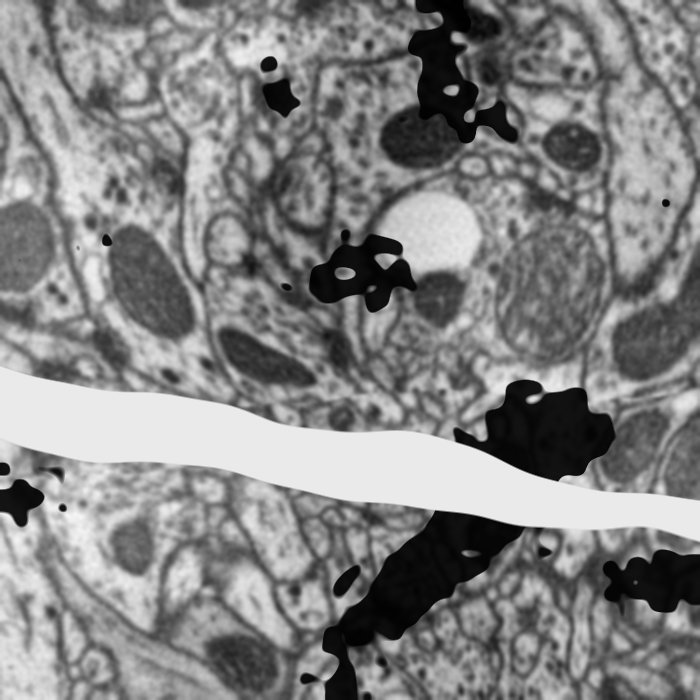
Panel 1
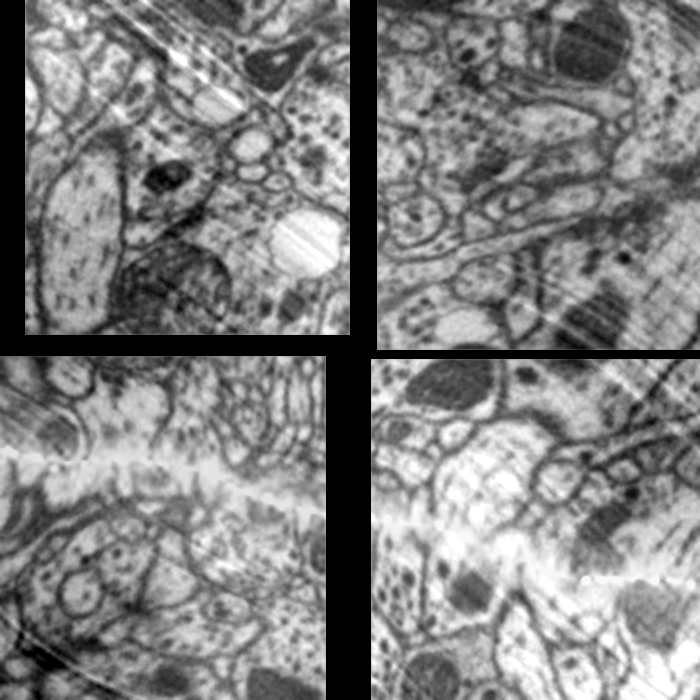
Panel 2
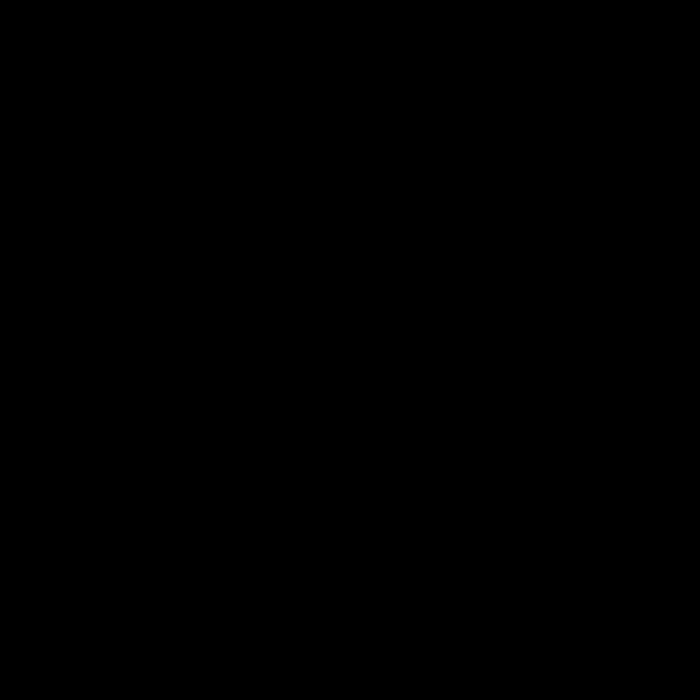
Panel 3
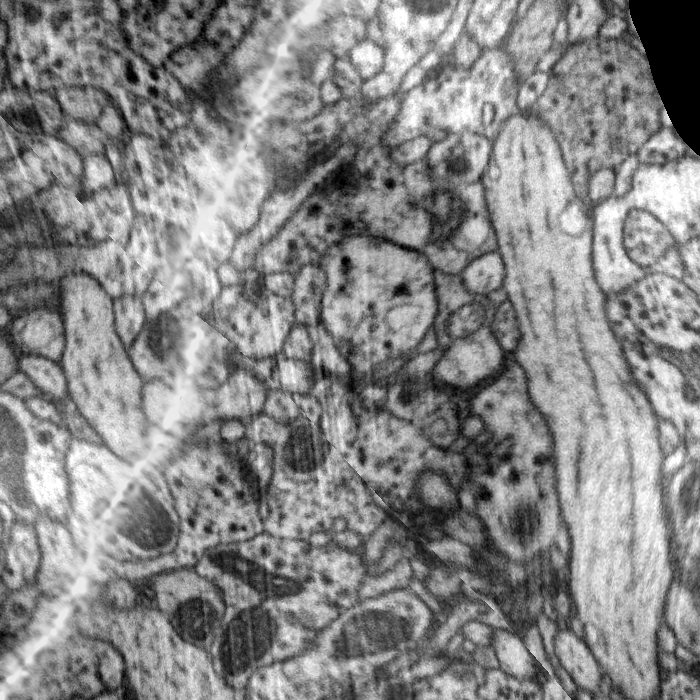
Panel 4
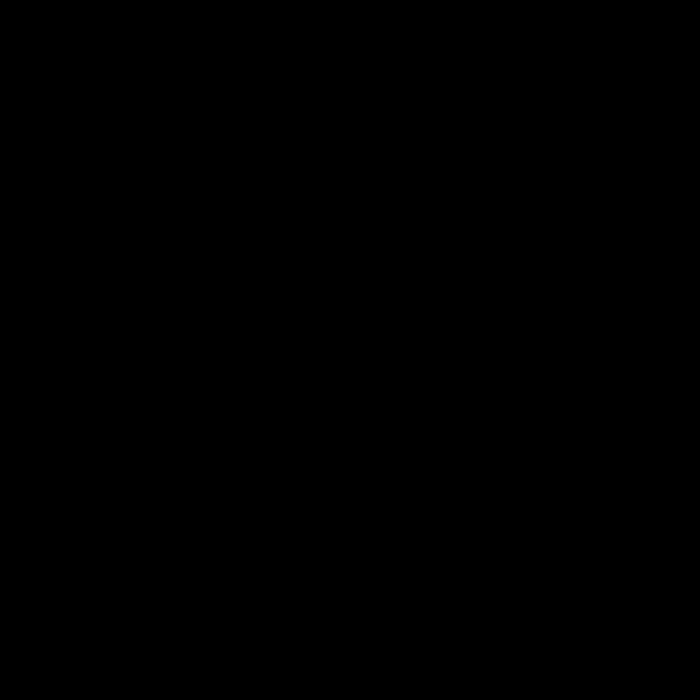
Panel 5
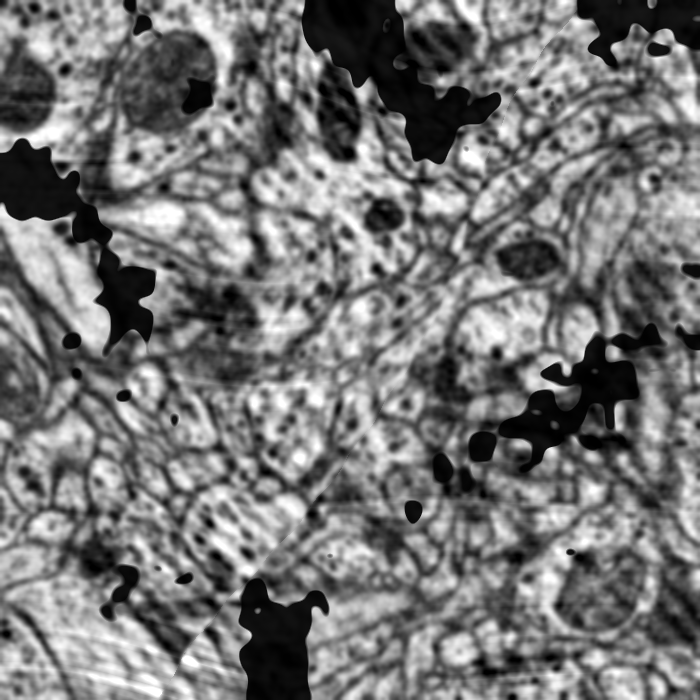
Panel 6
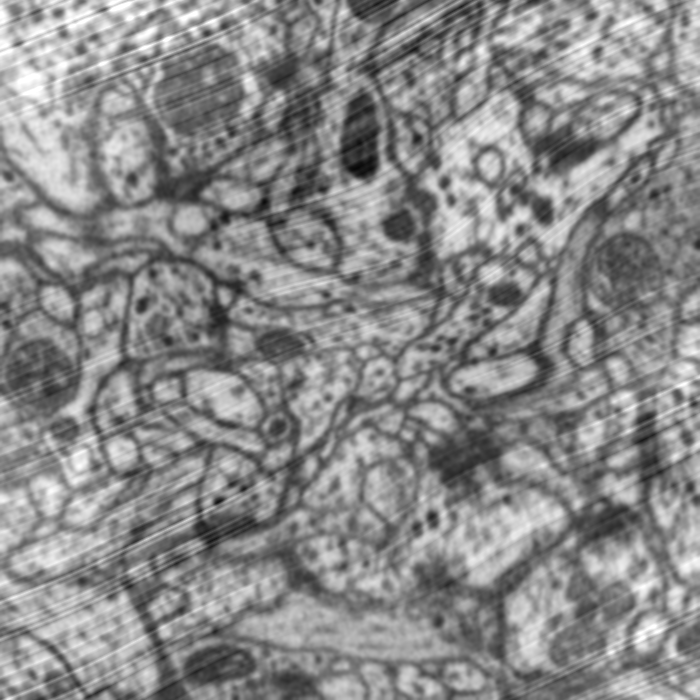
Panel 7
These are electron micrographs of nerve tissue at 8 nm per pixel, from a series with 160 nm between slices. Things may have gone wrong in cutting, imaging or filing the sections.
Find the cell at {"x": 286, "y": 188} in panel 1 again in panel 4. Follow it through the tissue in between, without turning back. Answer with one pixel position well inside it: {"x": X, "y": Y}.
{"x": 64, "y": 21}

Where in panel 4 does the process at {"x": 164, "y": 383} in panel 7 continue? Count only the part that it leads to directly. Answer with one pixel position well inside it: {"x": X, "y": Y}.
{"x": 131, "y": 315}

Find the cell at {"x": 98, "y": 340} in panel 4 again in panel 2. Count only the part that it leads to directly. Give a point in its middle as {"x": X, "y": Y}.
{"x": 483, "y": 481}

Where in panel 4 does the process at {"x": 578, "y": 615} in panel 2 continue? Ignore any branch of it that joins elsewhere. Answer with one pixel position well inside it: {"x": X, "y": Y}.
{"x": 19, "y": 458}

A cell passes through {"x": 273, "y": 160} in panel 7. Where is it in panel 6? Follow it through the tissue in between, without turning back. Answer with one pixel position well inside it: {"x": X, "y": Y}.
{"x": 236, "y": 163}

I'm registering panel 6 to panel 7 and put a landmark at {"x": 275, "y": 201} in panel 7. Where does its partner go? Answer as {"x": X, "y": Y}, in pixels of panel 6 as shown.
{"x": 264, "y": 187}

